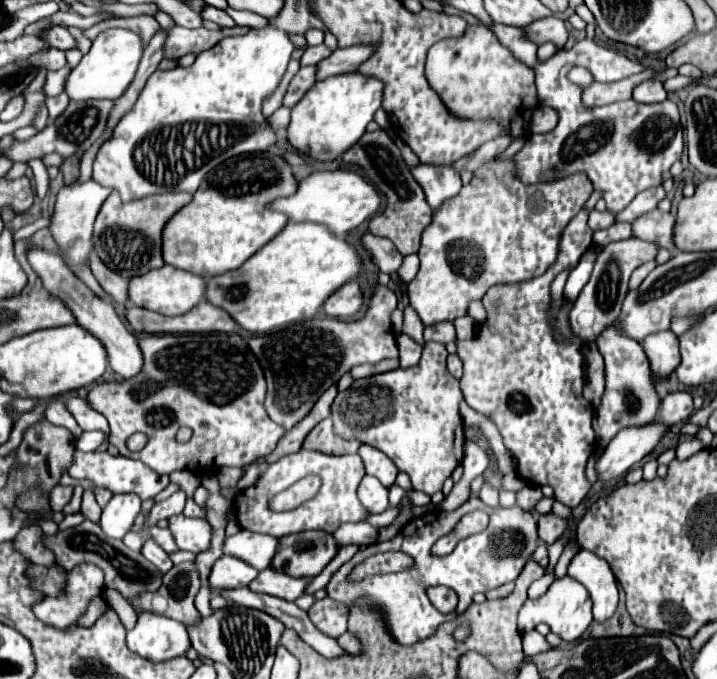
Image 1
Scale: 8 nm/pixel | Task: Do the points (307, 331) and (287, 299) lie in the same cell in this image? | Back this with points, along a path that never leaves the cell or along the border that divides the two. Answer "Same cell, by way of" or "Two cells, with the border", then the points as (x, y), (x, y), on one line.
Two cells, with the border (256, 335), (270, 333), (272, 330), (278, 330), (283, 328), (283, 326), (292, 325), (292, 323), (301, 323), (319, 315)

